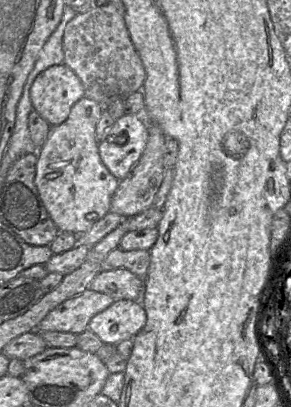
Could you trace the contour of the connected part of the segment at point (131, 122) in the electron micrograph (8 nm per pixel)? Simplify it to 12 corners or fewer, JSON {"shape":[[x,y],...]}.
{"shape":[[125,114],[99,142],[102,163],[119,181],[145,150],[148,123]]}

